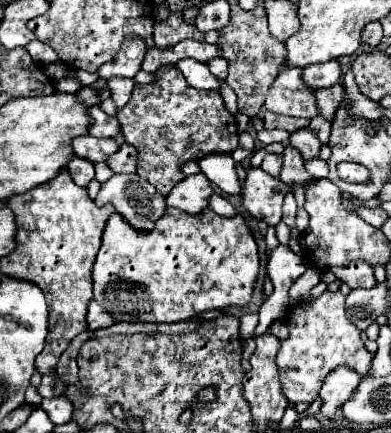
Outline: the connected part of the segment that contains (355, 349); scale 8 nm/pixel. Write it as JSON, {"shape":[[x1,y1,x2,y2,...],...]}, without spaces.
{"shape":[[324,291,318,299,312,299,312,301,300,301,300,303,294,303,286,309,286,325,288,325,288,339,282,341,280,345,280,351,276,355,276,365,278,365,278,373,280,373,280,381,282,381,282,393,286,395,288,401,292,403,312,403,316,397,318,397,318,389,322,387,322,381,324,377,338,365,346,365,350,369,354,369,356,373,360,375,366,375,370,371,370,365,372,365,372,359,374,359,374,353,370,353,362,339,360,339,360,329,356,329,348,317,346,317,346,311,344,311,344,295,340,291,336,293,330,293,330,291]]}

